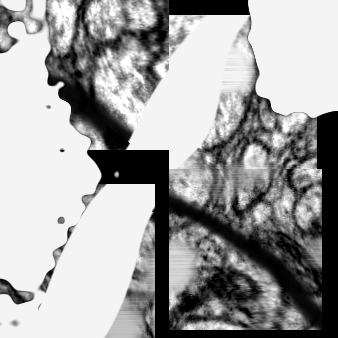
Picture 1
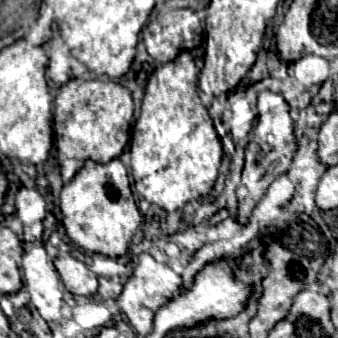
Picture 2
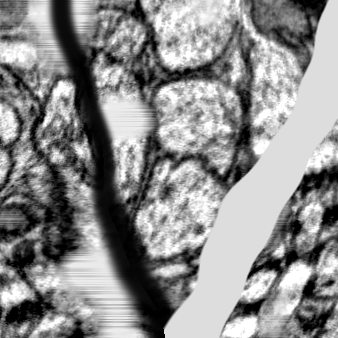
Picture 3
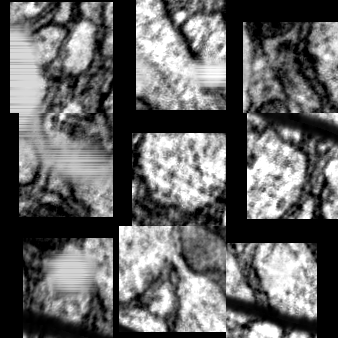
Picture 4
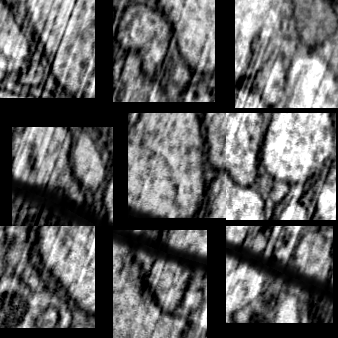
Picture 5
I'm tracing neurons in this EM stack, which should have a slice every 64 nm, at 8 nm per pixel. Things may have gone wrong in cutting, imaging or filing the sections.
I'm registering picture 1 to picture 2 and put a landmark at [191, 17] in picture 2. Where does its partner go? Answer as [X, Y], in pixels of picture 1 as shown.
[143, 0]

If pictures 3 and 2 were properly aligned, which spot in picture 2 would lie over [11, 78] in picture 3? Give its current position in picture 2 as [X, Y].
[329, 93]

